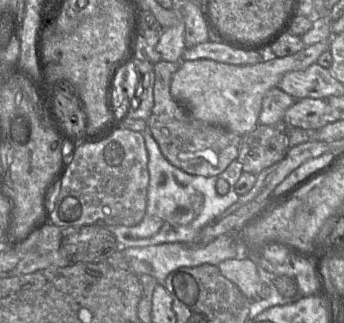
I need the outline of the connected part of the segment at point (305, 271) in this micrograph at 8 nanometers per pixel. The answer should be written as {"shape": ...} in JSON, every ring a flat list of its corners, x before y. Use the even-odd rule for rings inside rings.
{"shape":[[264,256,255,261,269,273,275,276,291,278,297,285,297,292,302,296,312,296,322,293,322,284,317,271,306,259,289,256,284,263,272,263]]}

